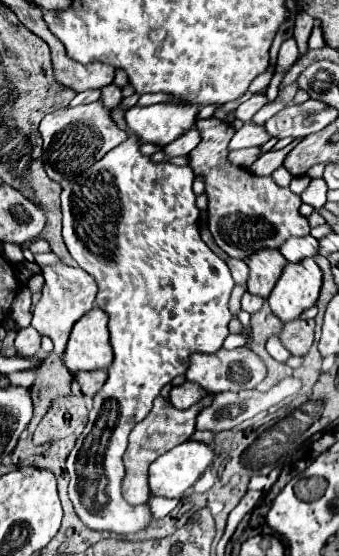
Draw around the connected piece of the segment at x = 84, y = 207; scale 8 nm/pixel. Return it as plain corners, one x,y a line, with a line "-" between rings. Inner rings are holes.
122,102
114,108
111,112
112,119
116,122
119,128
128,132
128,140
124,144
120,144
118,148
114,148
110,154
106,154
102,160
98,160
94,166
90,166
86,172
82,172
80,176
76,176
74,180
68,180
62,184
62,214
64,214
64,220
62,220
62,236
64,236
64,242
68,246
68,252
70,256
76,260
76,264
86,270
98,284
98,294
96,294
96,306
102,308
106,314
108,314
108,328
110,328
110,338
112,338
112,348
114,348
114,360
108,368
108,380
106,384
102,386
102,390
94,396
94,406
90,410
90,416
88,416
88,424
84,428
84,432
80,434
80,438
76,440
76,446
74,450
70,452
68,456
68,462
66,462
66,470
70,474
70,486
68,486
68,494
70,494
70,500
74,504
74,510
78,514
78,518
92,530
110,530
110,532
116,532
116,534
134,534
134,532
140,532
144,528
148,528
148,524
154,520
152,512
150,512
150,506
148,504
142,504
142,506
132,506
124,500
122,496
122,476
124,476
124,464
122,464
122,456
126,452
126,446
128,446
128,436
130,436
130,430
146,418
146,414
150,412
152,408
152,400
160,394
162,386
172,382
176,376
184,374
186,368
188,368
188,358
190,354
194,352
204,352
204,354
210,354
210,352
216,352
224,338
228,336
228,322
232,318
230,310
228,310
228,298
230,298
230,292
234,288
234,278
230,274
230,268
228,264
218,258
206,244
204,240
200,238
200,226
198,226
198,218
200,218
200,210
196,206
196,194
192,192
192,182
194,182
194,172
190,166
176,166
172,162
160,162
160,164
154,164
150,162
148,156
142,156
140,150
138,150
138,138
134,136
127,126
124,119
124,108
122,108

